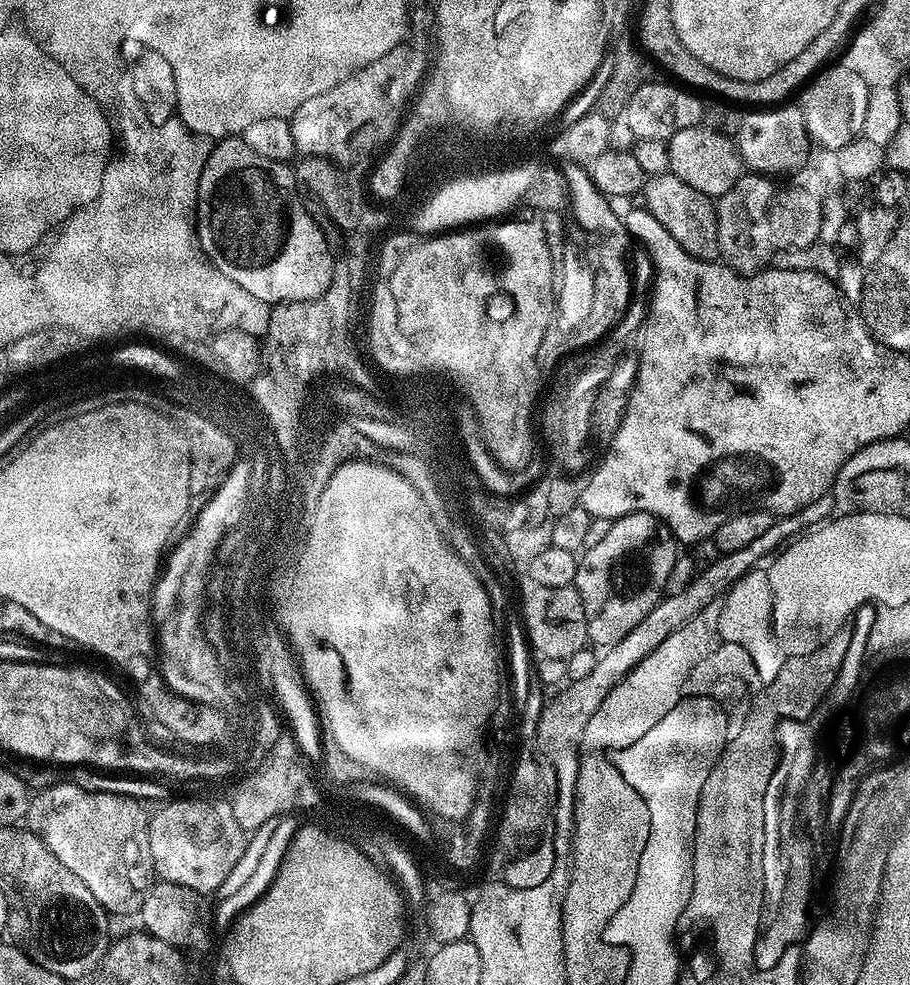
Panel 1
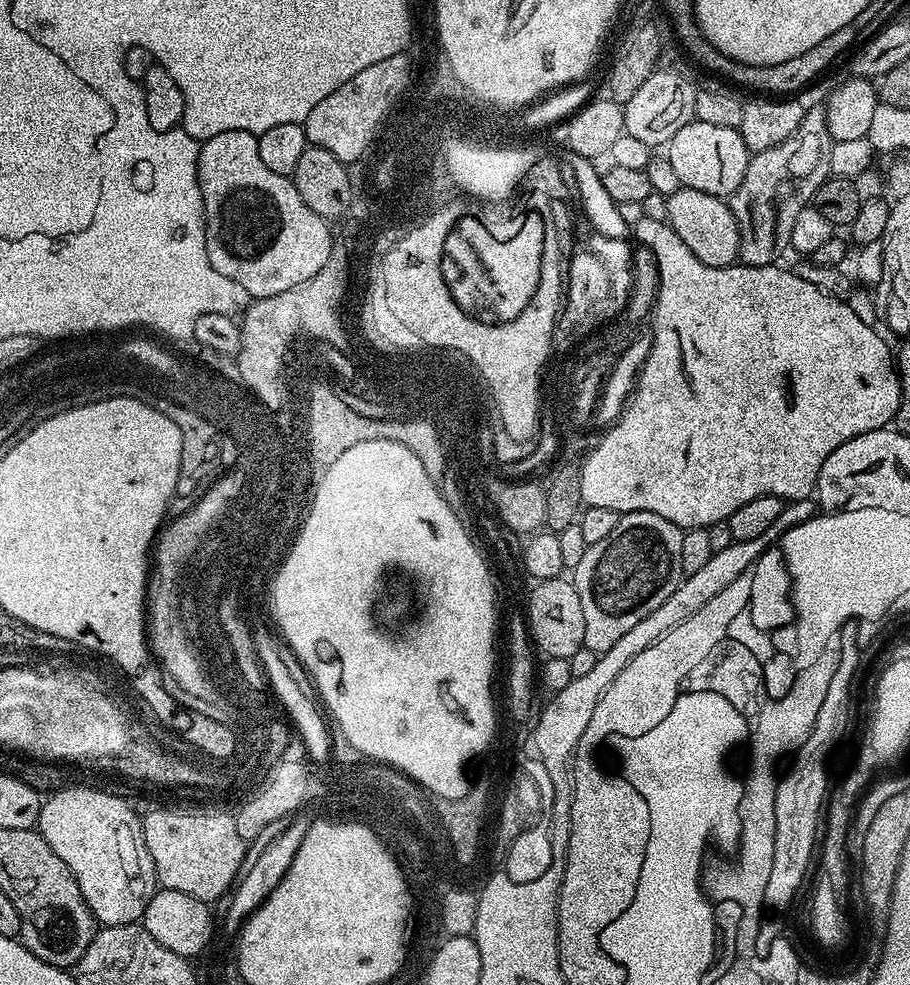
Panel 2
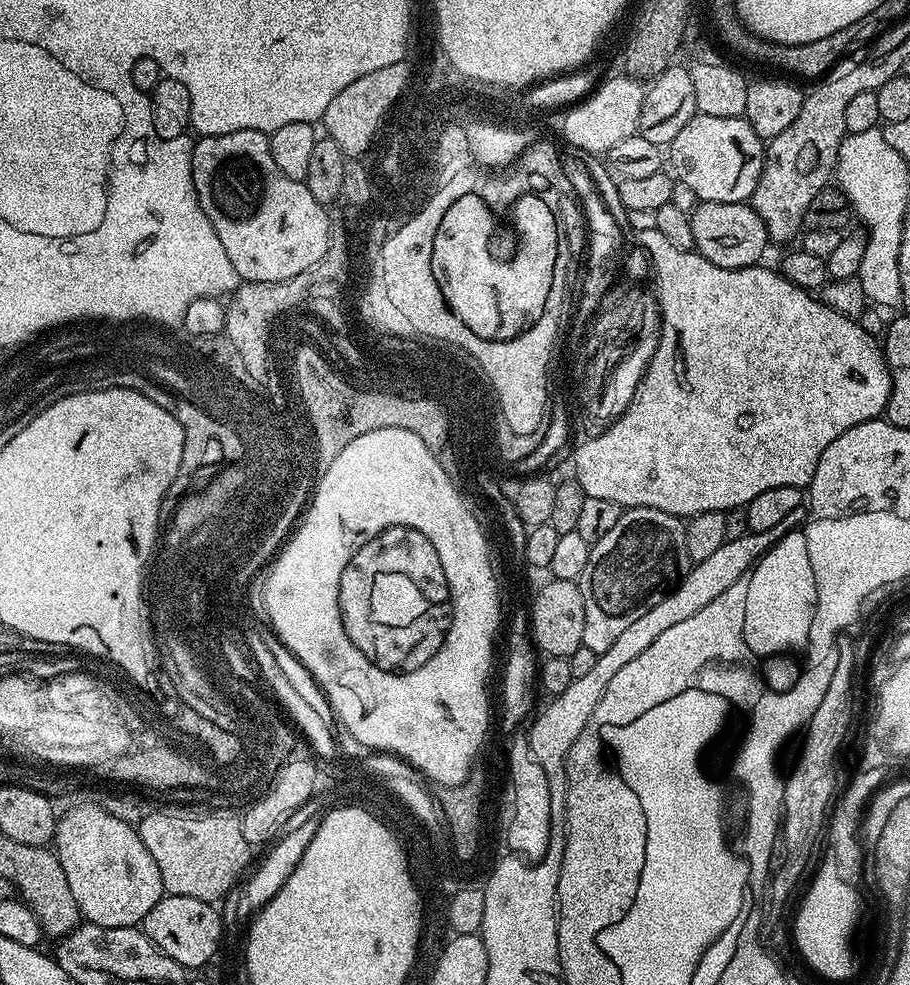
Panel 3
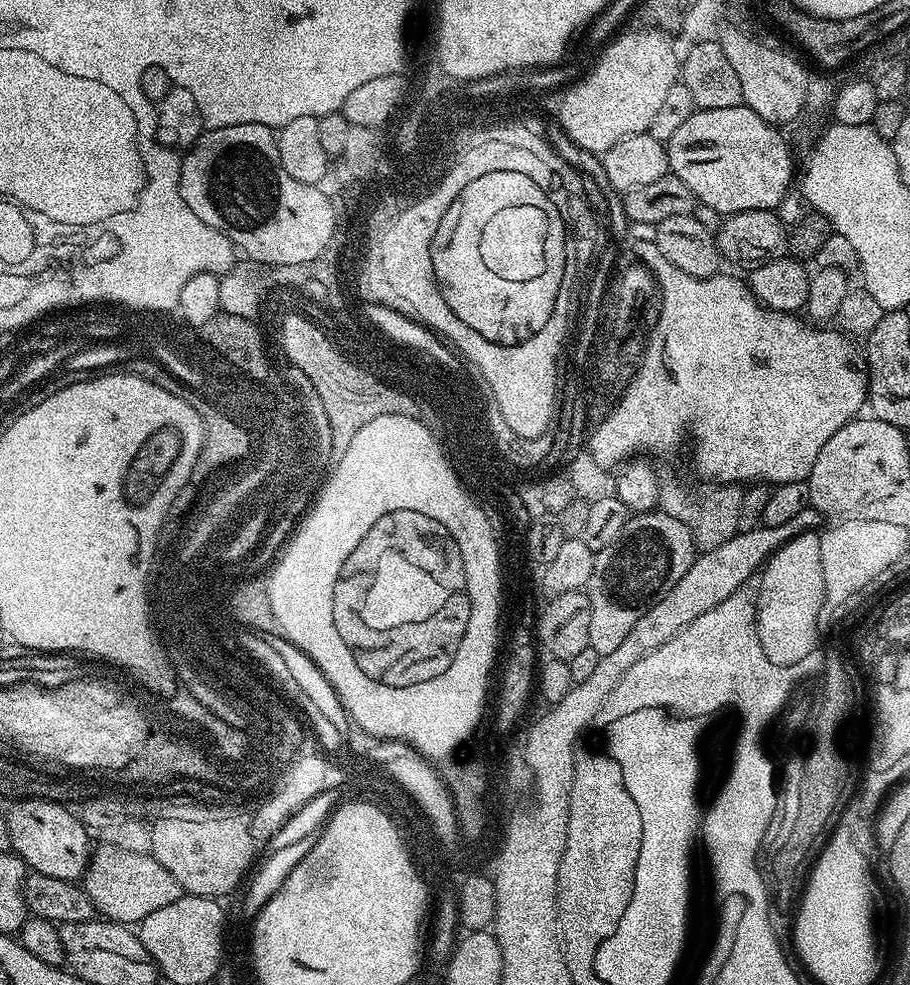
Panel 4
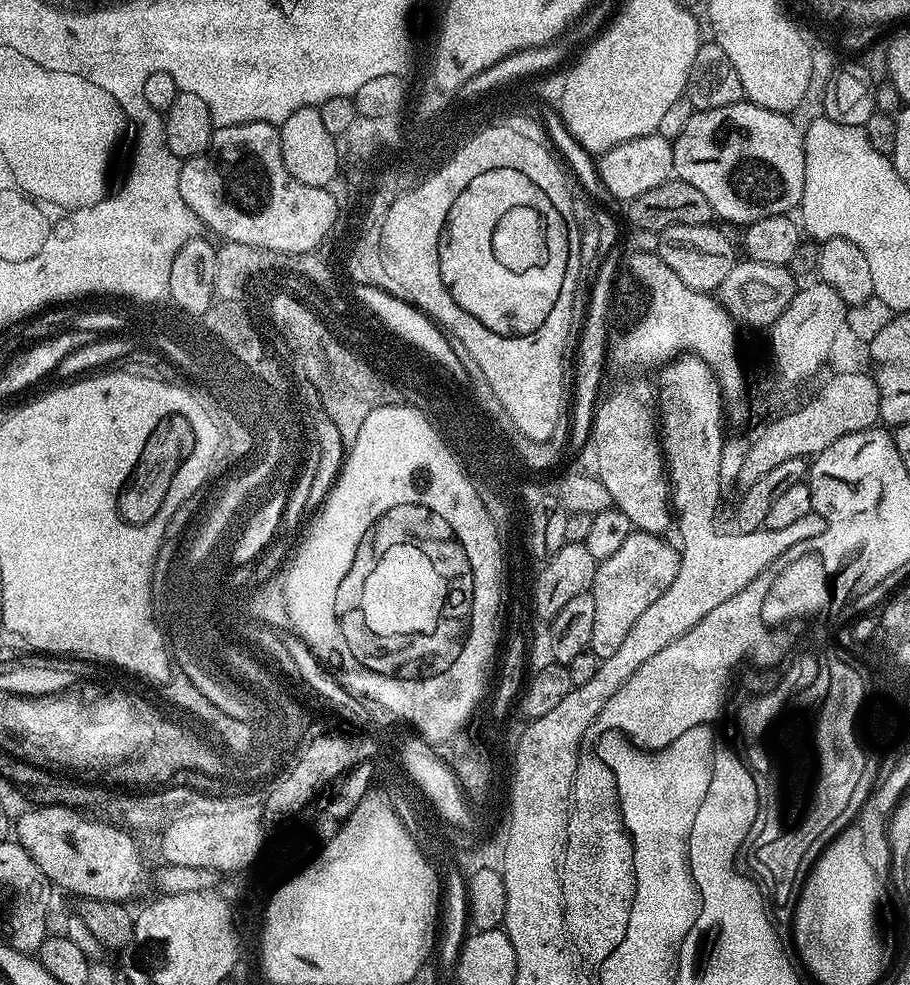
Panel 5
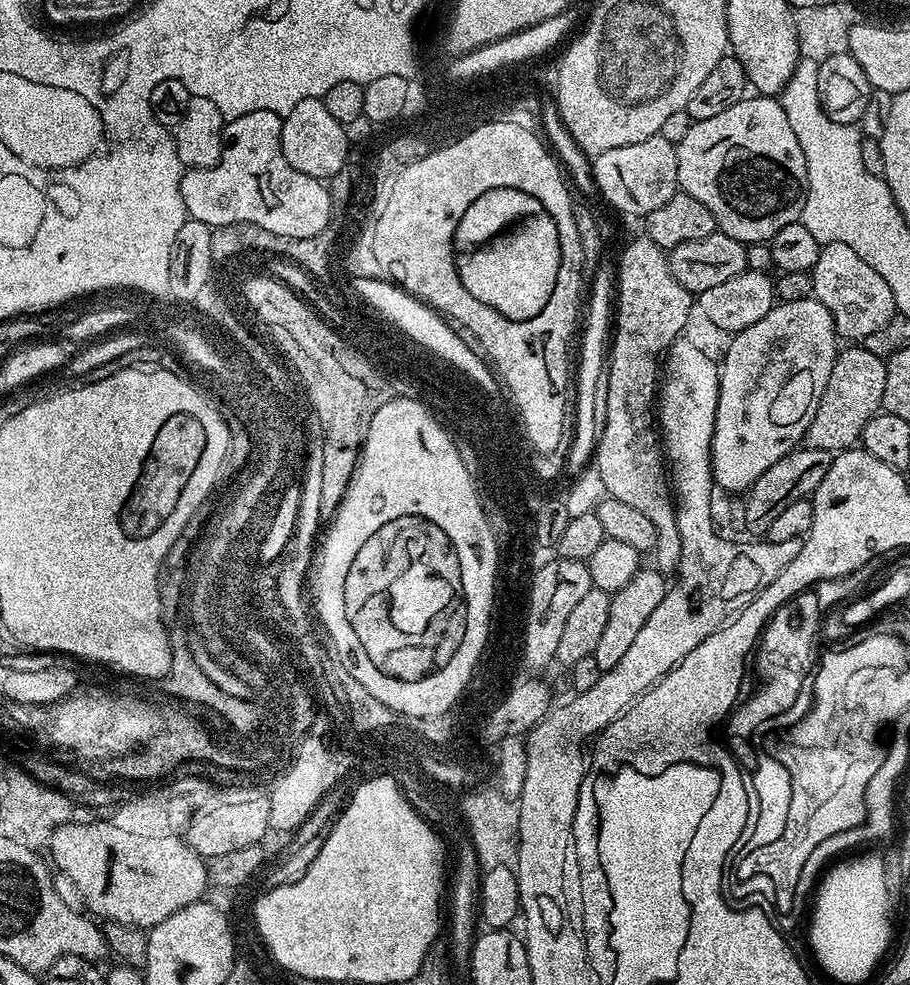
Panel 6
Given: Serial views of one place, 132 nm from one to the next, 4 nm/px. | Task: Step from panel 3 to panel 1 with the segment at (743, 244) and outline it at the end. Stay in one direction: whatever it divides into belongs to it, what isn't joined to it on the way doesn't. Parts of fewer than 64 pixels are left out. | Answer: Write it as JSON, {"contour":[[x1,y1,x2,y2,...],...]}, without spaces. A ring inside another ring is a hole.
{"contour":[[664,171,656,175,649,175,645,179,642,189,642,207,658,222,662,222,663,228,690,254,699,260,715,261,720,255,718,250,718,226,716,222,716,206,713,197,694,190,694,186,686,186,682,178,678,178,670,171]]}

